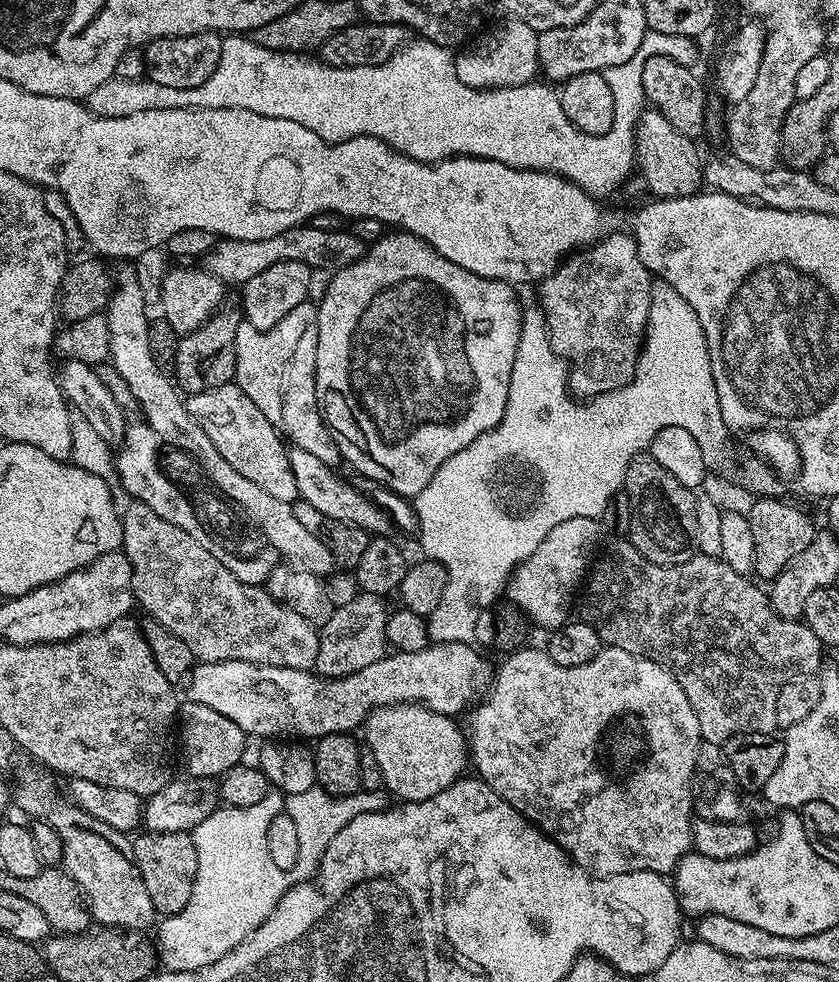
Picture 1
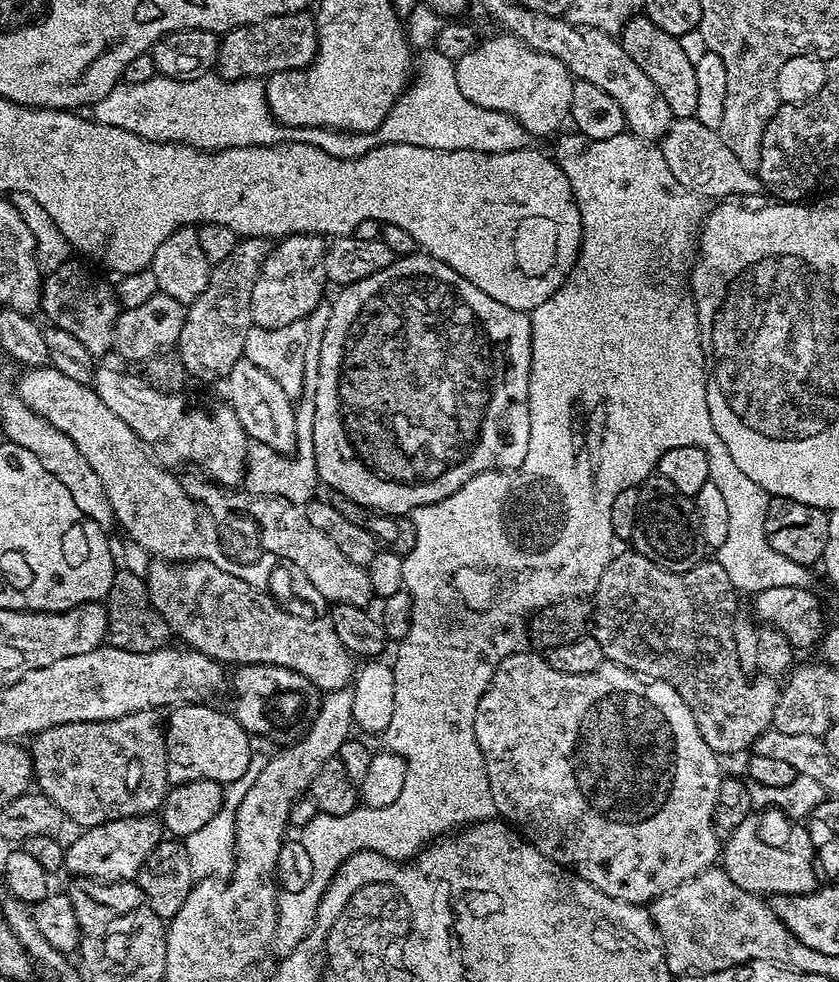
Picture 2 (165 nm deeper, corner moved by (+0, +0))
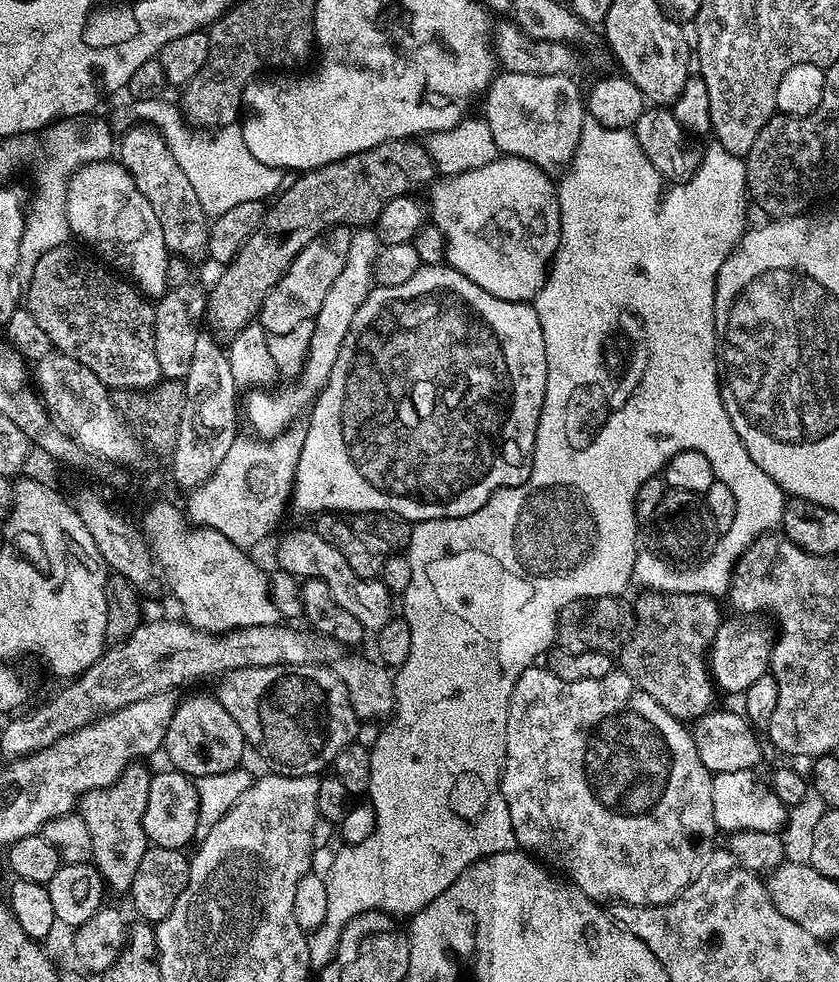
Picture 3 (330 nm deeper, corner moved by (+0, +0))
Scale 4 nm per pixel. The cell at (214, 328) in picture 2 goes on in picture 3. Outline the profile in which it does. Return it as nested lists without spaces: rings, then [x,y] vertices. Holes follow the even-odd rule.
[[[412,138],[382,142],[370,150],[299,173],[293,179],[296,181],[293,184],[291,181],[271,201],[246,246],[238,250],[230,263],[223,265],[221,272],[224,273],[217,278],[216,285],[207,289],[207,327],[221,341],[234,339],[259,317],[266,294],[274,290],[296,255],[310,246],[314,238],[331,228],[355,230],[375,225],[390,198],[419,193],[419,188],[427,189],[437,176],[436,163],[430,158],[427,147]]]

